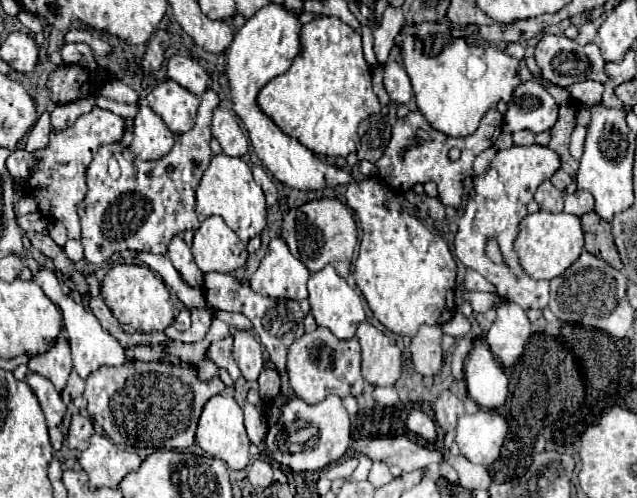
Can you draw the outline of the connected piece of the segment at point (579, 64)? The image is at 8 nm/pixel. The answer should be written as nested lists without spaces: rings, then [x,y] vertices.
[[[545,35],[535,47],[535,61],[537,61],[543,77],[563,89],[567,89],[573,83],[587,81],[587,79],[599,81],[599,83],[609,81],[609,77],[605,73],[605,59],[601,57],[601,49],[593,43],[579,45],[577,41],[567,39],[565,35]]]

